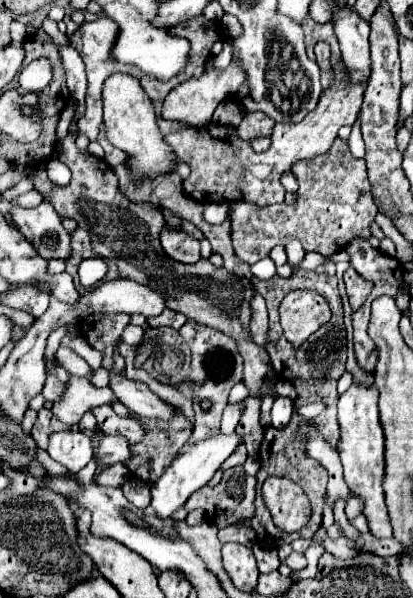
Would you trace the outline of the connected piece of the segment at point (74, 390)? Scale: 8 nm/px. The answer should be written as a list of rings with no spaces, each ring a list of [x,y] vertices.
[[[71,376],[65,396],[61,400],[57,400],[51,410],[59,422],[73,428],[79,424],[81,416],[87,410],[101,406],[101,404],[113,404],[113,402],[117,402],[117,396],[109,386],[97,388],[87,378]]]

